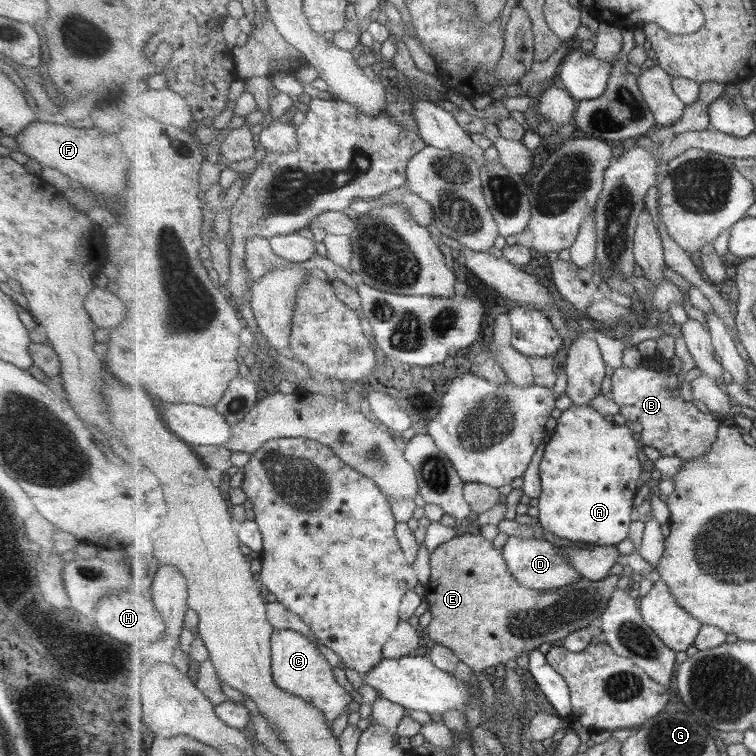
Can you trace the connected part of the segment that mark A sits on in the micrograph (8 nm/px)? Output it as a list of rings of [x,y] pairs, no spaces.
[[[573,405],[569,410],[562,410],[557,420],[557,428],[548,439],[547,448],[544,452],[543,460],[540,464],[540,475],[542,478],[542,494],[539,498],[538,512],[539,520],[543,528],[553,533],[557,537],[565,538],[575,542],[585,542],[590,546],[611,546],[623,542],[629,536],[631,530],[631,522],[634,519],[633,500],[639,492],[639,476],[641,476],[641,468],[644,457],[641,455],[641,449],[637,449],[637,441],[641,441],[637,428],[629,423],[618,426],[613,422],[607,422],[605,416],[597,409],[585,405]]]

